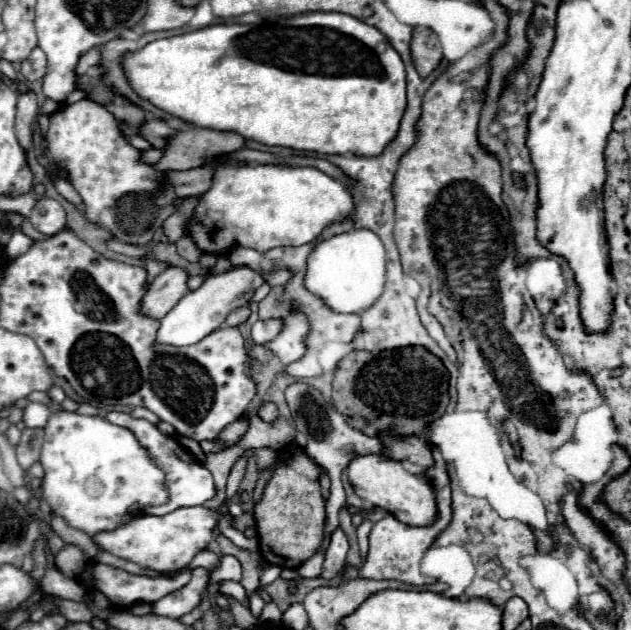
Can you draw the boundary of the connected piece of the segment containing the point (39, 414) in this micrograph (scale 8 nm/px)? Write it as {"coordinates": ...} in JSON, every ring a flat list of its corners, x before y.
{"coordinates":[[29,402,25,408,23,422,27,428,43,428,43,424,47,424,47,408,43,408,43,404]]}

